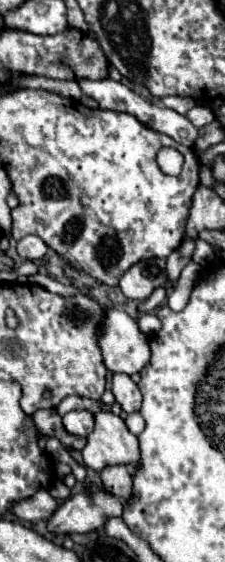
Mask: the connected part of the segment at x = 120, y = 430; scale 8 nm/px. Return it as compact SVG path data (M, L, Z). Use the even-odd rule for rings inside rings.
M66 397L60 403L60 409L56 409L56 411L60 415L66 415L68 411L74 411L74 409L88 409L88 411L92 411L96 415L94 431L86 437L88 443L82 449L82 457L84 457L86 467L90 467L94 471L102 471L104 467L110 467L110 465L124 465L124 467L138 467L140 465L140 445L138 445L138 437L128 431L126 423L120 417L102 411L100 401L92 401L92 399L86 399L86 397Z

